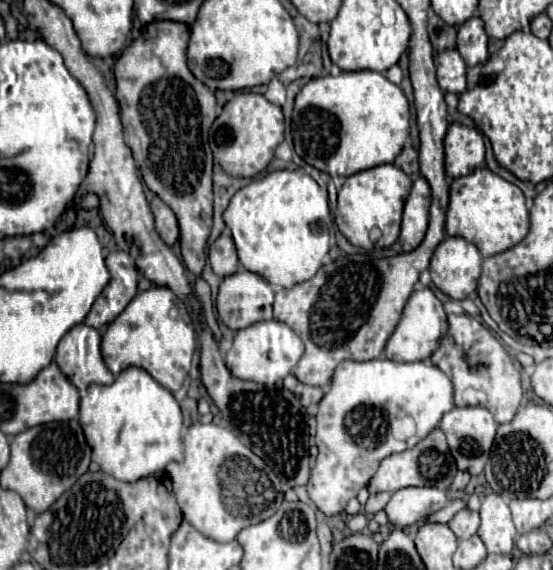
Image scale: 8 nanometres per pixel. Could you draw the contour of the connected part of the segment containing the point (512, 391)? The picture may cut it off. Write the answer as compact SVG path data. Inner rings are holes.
M449 314L449 330L431 354L431 362L451 378L455 406L469 406L469 398L473 396L479 406L491 410L497 428L511 422L523 398L521 374L501 342L479 320L467 314ZM481 396L485 396L485 400L481 400Z

